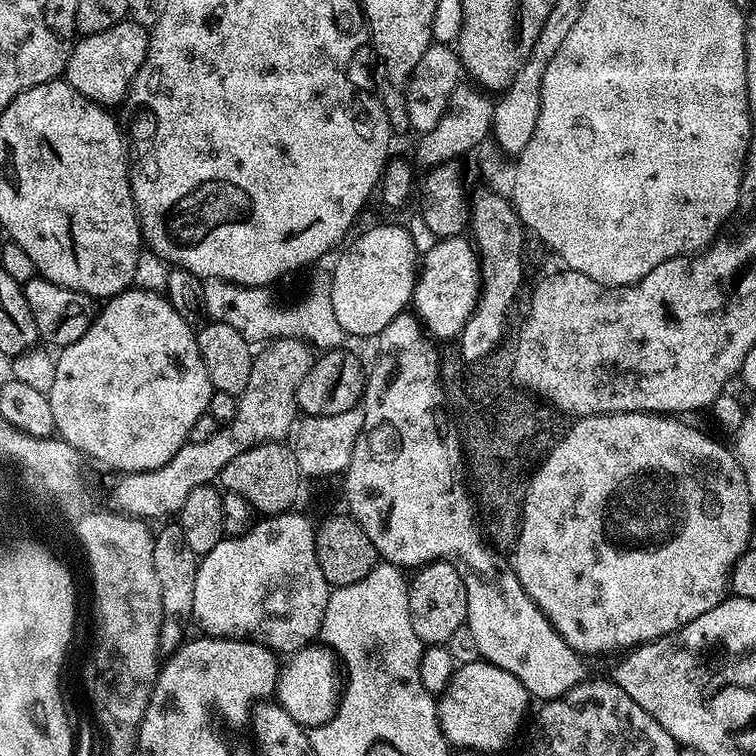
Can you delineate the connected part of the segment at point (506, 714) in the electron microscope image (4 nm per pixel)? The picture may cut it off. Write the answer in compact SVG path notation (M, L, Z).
M485 660L470 662L455 671L452 683L442 694L437 705L440 729L448 740L449 745L460 748L470 748L478 752L498 752L504 749L517 734L526 714L528 704L532 697L522 682L515 678L509 671L503 671L500 667Z

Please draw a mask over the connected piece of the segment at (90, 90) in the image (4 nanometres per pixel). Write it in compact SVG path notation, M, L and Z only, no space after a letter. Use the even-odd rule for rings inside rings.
M129 18L118 22L118 26L110 26L110 30L80 36L72 45L68 65L64 67L63 79L67 80L70 86L74 86L78 94L90 98L95 104L123 105L146 58L149 35L149 29L143 28L141 24Z

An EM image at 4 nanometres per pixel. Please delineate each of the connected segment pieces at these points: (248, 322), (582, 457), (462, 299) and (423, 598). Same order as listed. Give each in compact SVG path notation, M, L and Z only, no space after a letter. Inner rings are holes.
M324 270L324 273L317 278L312 284L312 296L308 296L305 300L290 307L280 309L274 306L270 297L268 297L269 289L251 288L250 286L242 286L235 284L229 280L222 278L210 278L204 281L202 286L202 294L200 295L200 302L203 311L208 311L207 319L209 321L217 320L218 322L226 322L226 326L234 326L234 330L238 330L238 334L242 334L242 338L246 338L250 342L271 342L281 338L303 338L310 342L313 349L319 350L321 353L335 352L345 347L346 334L342 330L338 318L334 315L334 302L332 301L332 273Z
M610 412L577 419L553 443L540 467L533 472L532 481L528 483L524 514L520 517L518 535L514 541L516 557L511 557L510 563L516 570L518 582L522 582L526 594L530 594L535 604L546 596L552 596L552 576L540 576L540 564L568 564L568 568L572 568L572 564L600 564L600 556L604 556L604 532L616 532L616 654L631 650L638 644L648 644L652 640L669 636L682 626L694 622L694 618L702 618L706 610L714 610L714 606L718 606L729 591L733 566L740 555L750 548L748 539L752 536L754 501L750 498L740 461L729 447L722 448L716 441L680 420L683 419L650 412Z
M463 235L446 236L437 239L435 243L436 245L433 246L432 250L425 256L423 253L422 259L419 261L416 288L412 292L411 307L414 309L416 320L422 325L424 332L430 334L433 341L455 341L466 326L479 296L479 261L472 242Z
M434 560L415 569L408 586L410 622L414 622L414 634L418 634L421 645L447 645L456 631L465 627L468 618L468 595L461 569L446 560Z

